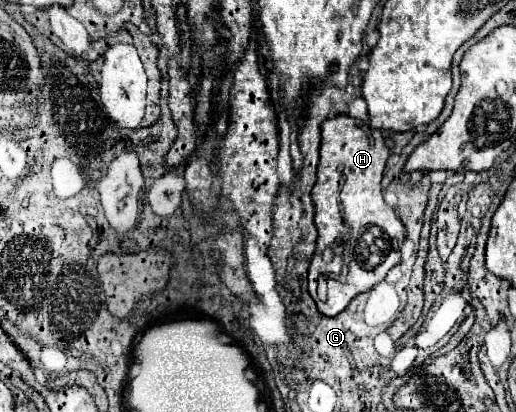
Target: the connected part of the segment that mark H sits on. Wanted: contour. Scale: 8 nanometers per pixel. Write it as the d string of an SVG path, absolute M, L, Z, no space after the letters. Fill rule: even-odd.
M348 115L330 117L322 121L320 129L318 181L312 189L318 241L308 269L308 289L318 311L326 317L334 317L344 311L356 295L370 291L400 263L400 245L406 237L406 229L396 211L382 197L380 181L390 155L382 131L370 131L368 123ZM326 251L332 253L330 261L324 259ZM320 277L328 283L328 297L324 301L318 299L316 293Z

